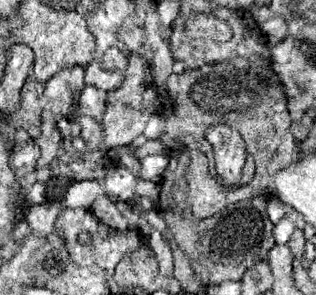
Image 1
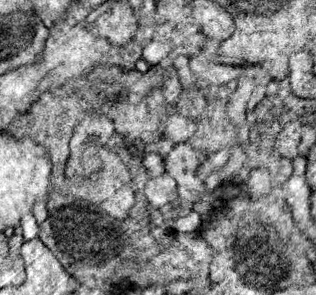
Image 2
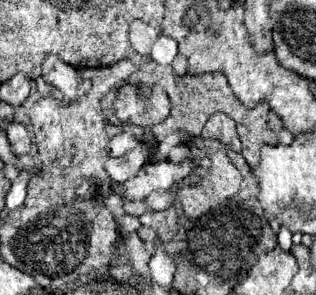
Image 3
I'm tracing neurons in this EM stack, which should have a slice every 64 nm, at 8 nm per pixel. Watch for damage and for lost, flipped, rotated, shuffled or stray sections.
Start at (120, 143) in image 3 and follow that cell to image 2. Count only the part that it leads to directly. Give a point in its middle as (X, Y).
(181, 162)

